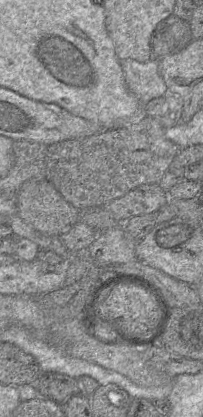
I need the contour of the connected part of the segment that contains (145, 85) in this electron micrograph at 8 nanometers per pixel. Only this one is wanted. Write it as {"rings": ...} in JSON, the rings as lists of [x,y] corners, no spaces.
{"rings":[[[151,58],[148,62],[138,62],[133,59],[123,59],[119,62],[128,89],[143,106],[154,98],[169,94],[158,72],[157,60]]]}

